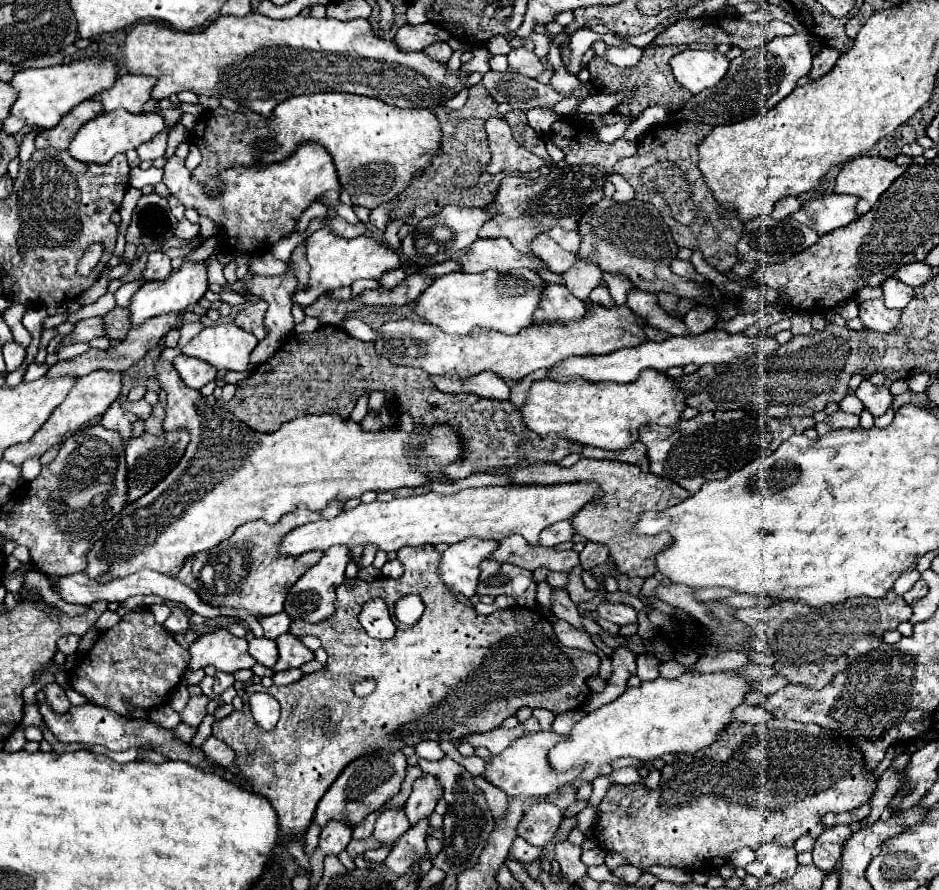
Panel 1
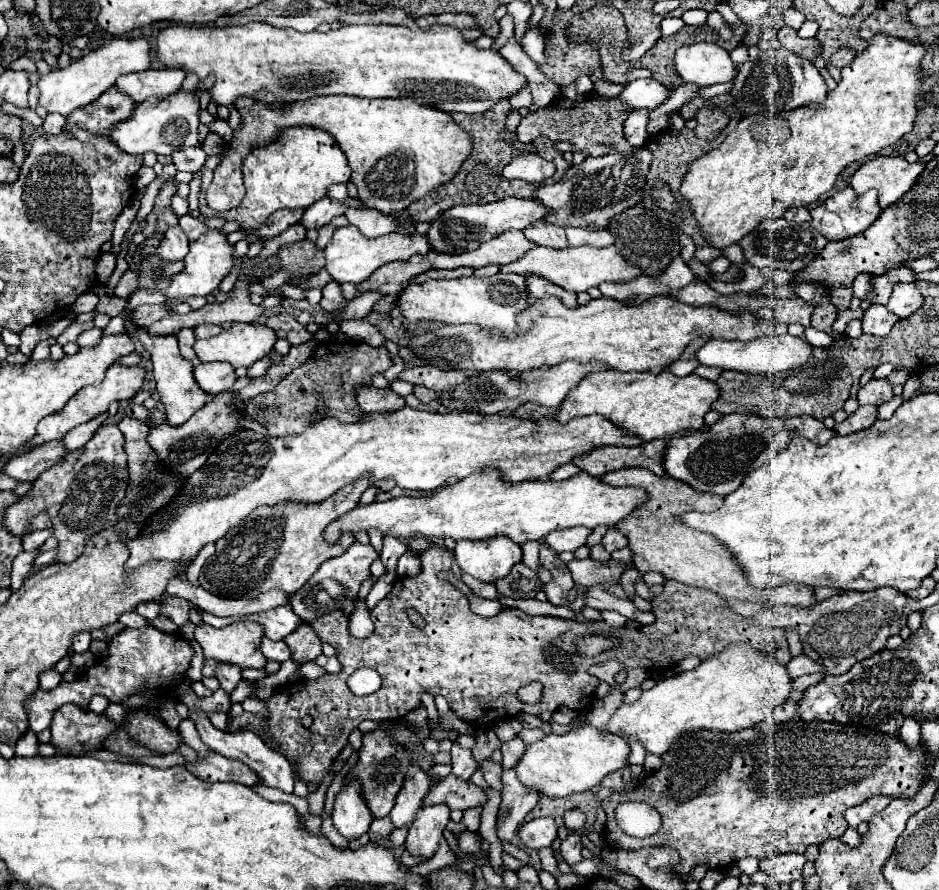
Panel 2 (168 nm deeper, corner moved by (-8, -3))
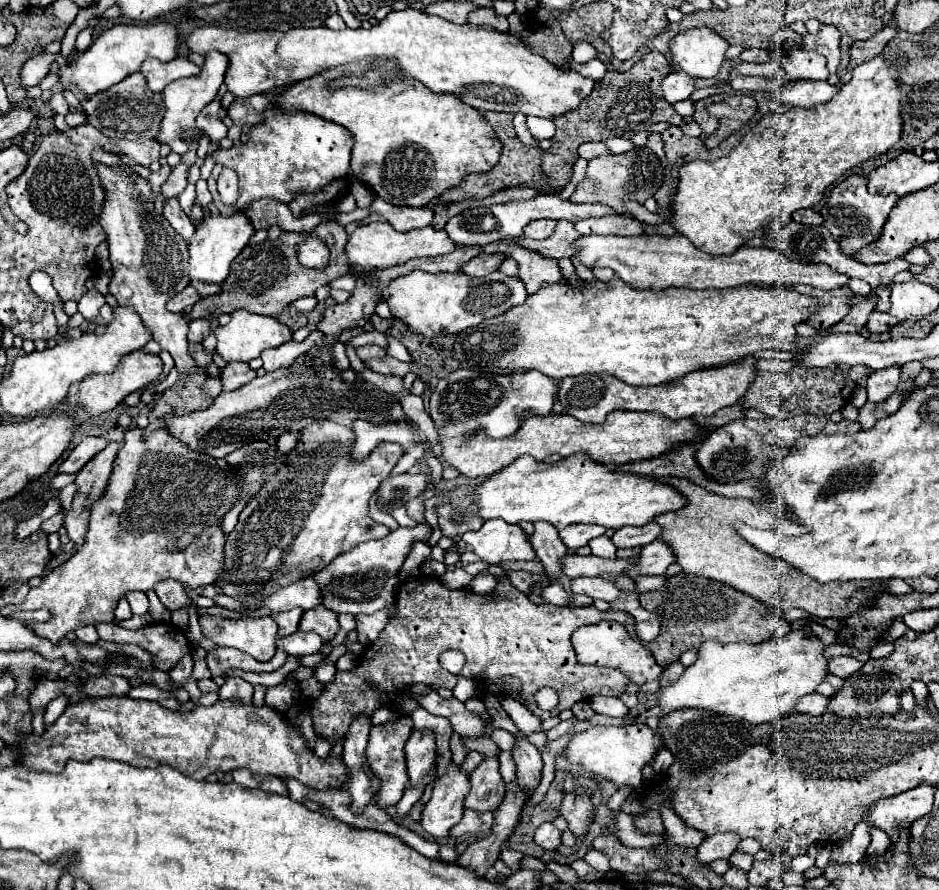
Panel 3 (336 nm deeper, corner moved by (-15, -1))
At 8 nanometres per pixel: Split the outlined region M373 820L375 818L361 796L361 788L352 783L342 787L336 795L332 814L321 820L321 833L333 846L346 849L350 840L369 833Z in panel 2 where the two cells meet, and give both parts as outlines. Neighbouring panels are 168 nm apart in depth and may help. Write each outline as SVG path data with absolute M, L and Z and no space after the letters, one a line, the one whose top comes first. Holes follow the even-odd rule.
M357 783L342 787L336 795L331 815L334 828L348 841L369 833L370 825L375 820L361 796L361 788Z
M330 815L330 817L328 816L328 818L322 818L321 820L322 836L328 838L328 841L338 849L346 849L349 846L349 841L341 836L341 834L339 834L339 832L337 832L337 830L334 828L331 816L332 815Z

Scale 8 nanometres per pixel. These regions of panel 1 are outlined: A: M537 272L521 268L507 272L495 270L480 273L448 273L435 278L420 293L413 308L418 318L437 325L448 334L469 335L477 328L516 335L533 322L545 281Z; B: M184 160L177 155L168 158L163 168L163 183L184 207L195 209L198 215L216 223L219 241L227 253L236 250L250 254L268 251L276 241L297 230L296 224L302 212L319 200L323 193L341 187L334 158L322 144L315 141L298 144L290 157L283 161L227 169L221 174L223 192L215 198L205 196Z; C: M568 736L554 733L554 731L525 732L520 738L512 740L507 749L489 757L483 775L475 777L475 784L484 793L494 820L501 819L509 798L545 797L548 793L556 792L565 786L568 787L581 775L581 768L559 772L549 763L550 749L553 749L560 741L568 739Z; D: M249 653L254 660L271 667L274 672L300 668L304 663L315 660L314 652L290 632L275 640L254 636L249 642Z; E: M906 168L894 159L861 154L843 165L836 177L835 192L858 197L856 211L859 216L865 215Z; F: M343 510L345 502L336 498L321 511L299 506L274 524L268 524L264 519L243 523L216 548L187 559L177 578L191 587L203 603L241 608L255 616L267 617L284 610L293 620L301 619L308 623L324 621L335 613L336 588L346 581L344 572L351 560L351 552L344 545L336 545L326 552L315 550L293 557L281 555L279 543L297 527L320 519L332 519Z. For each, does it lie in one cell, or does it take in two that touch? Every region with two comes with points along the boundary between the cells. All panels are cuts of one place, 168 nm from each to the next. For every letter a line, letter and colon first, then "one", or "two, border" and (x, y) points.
A: one
B: one
C: two, border (483, 775), (490, 783), (499, 787), (508, 798)
D: two, border (275, 640), (278, 656), (271, 668)
E: one
F: two, border (325, 552), (289, 587), (283, 600), (283, 609)

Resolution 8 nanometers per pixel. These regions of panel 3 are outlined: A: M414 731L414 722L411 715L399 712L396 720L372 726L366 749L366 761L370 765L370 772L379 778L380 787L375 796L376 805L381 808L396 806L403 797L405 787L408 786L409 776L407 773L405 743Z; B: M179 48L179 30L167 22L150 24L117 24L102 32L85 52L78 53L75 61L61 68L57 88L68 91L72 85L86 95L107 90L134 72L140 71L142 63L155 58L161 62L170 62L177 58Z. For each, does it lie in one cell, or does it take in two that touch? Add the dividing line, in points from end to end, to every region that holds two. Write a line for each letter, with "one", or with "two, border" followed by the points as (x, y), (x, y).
A: one
B: one

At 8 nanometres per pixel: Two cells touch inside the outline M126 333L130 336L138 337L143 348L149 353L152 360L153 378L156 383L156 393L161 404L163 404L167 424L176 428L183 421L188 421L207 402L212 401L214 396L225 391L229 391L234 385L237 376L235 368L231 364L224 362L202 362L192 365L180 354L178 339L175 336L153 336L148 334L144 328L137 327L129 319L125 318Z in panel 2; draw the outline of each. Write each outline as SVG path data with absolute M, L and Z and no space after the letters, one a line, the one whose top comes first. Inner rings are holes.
M125 318L126 333L130 336L138 337L142 342L143 348L149 353L152 360L153 378L156 383L156 393L161 404L163 404L167 424L176 428L183 421L188 421L191 415L194 415L200 408L204 407L207 402L212 401L213 396L208 392L203 392L193 376L193 365L190 361L185 360L180 354L178 339L175 336L153 336L148 334L144 328L137 327L129 319Z
M202 362L193 365L193 376L198 387L203 392L208 392L213 397L225 391L229 391L234 385L237 376L235 368L224 362Z

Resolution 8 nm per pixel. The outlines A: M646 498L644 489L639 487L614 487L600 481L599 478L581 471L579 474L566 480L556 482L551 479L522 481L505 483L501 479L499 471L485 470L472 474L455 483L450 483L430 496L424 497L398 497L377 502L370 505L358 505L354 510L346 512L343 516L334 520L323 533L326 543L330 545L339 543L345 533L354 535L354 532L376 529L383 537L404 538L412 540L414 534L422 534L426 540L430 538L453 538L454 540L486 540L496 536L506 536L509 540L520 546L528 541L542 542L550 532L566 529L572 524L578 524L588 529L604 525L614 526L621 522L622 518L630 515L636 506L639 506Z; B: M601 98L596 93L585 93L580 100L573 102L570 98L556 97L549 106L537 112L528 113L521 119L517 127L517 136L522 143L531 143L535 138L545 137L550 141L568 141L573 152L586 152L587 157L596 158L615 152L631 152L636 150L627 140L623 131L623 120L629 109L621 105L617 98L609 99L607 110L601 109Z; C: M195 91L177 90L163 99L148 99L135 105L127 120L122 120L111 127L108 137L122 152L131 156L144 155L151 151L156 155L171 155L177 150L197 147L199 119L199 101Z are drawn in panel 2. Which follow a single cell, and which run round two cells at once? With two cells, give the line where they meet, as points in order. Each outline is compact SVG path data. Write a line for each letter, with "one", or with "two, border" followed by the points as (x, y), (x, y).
A: one
B: one
C: one

